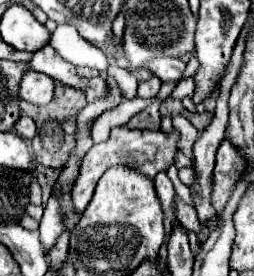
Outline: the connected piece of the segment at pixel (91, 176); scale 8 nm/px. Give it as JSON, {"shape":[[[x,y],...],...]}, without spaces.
{"shape":[[[116,127],[112,129],[110,133],[110,139],[100,143],[100,145],[94,145],[86,157],[82,159],[82,167],[80,167],[80,175],[72,187],[72,203],[74,203],[74,209],[76,213],[80,215],[86,205],[90,203],[92,199],[92,193],[94,193],[94,187],[98,183],[98,179],[104,175],[104,171],[116,163],[122,163],[122,165],[132,165],[136,169],[140,169],[146,177],[154,179],[154,175],[158,171],[166,171],[170,163],[174,163],[174,151],[176,151],[176,131],[166,137],[162,131],[140,131],[140,129],[126,129],[126,127]]]}

